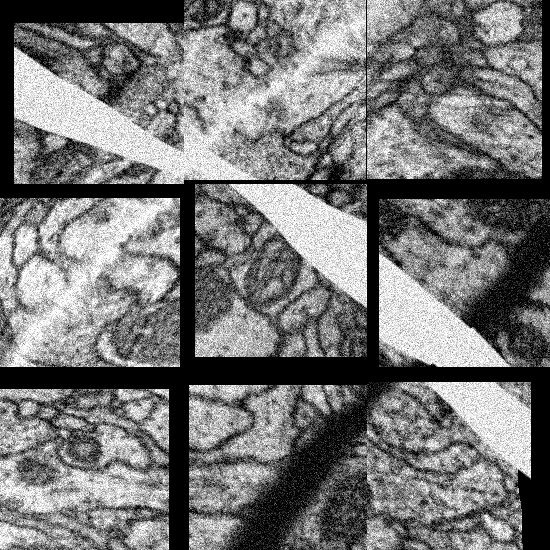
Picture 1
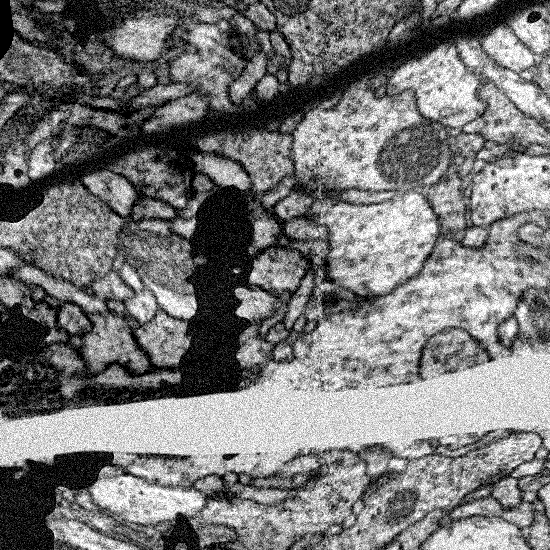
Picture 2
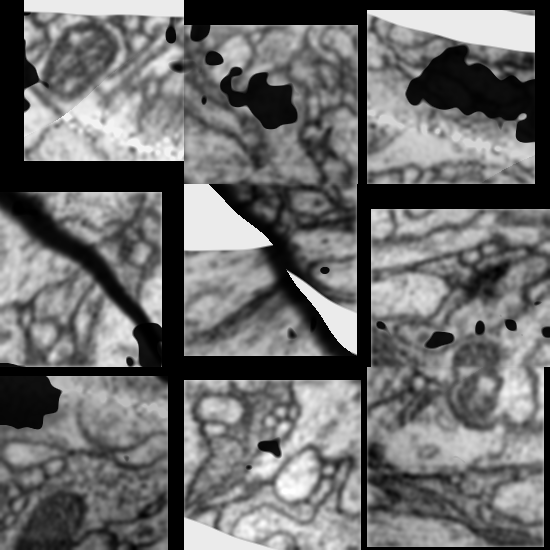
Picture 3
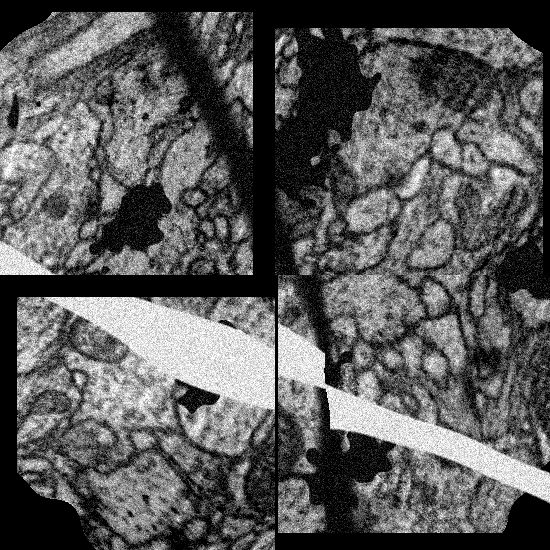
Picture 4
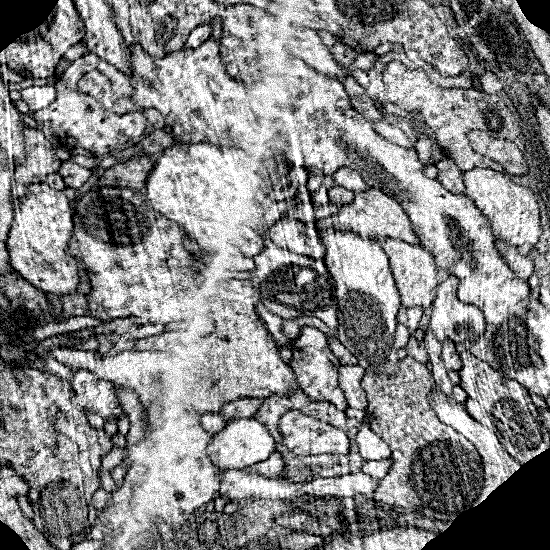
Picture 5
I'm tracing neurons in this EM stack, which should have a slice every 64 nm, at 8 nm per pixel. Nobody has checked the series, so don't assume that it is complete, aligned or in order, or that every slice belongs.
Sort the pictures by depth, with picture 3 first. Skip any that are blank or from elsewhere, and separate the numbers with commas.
3, 1, 5, 2, 4

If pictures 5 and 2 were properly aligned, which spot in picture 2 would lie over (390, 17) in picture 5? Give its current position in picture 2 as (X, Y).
(378, 529)

